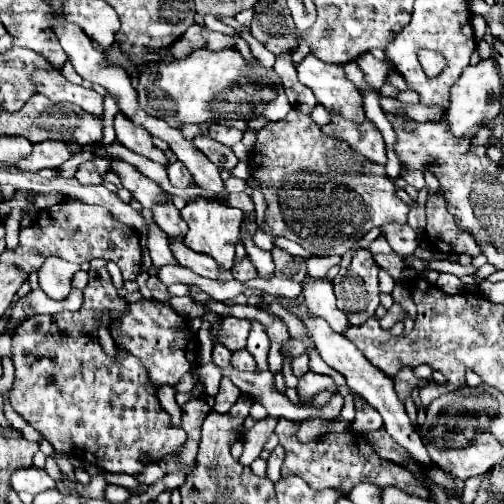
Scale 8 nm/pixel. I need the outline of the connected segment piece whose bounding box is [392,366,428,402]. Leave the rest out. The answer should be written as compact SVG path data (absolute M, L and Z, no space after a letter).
M410 366L402 368L402 370L400 370L392 380L394 380L396 394L400 396L402 402L410 396L410 392L412 392L414 388L422 388L422 386L428 384L428 380L420 380L420 378L416 378L416 376L414 376L414 370L412 370Z

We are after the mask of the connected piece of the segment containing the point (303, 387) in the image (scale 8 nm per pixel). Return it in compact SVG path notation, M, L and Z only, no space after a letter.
M308 371L298 378L297 392L300 398L304 399L334 384L334 380L329 375Z

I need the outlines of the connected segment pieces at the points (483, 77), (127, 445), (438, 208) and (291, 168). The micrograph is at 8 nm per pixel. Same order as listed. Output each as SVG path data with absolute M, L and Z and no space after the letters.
M492 60L478 62L476 66L468 66L458 78L458 82L450 88L450 106L444 112L444 122L448 124L450 132L456 138L464 138L472 128L492 124L492 120L502 110L500 100L502 100L502 84L500 84L500 74L494 62Z
M106 268L90 270L90 282L84 288L84 304L78 312L60 312L56 316L32 316L20 328L12 340L12 362L16 368L16 382L10 392L12 408L42 436L54 444L56 450L78 458L80 462L102 468L110 474L130 474L138 476L142 472L142 456L148 454L152 460L162 460L164 454L178 454L180 446L186 442L186 432L178 430L170 422L170 414L162 410L156 396L156 388L144 372L144 364L136 356L128 356L124 348L116 348L116 360L106 356L98 340L98 328L102 324L102 314L108 312L110 320L124 316L128 302L118 296L112 278Z
M438 188L436 194L428 196L426 202L426 214L428 214L428 226L424 230L424 236L428 242L436 246L436 250L444 254L481 254L479 245L468 232L460 232L456 228L456 220L450 212L446 212L444 204L444 188Z
M292 106L284 120L272 122L258 132L258 140L248 154L248 166L252 176L262 184L268 202L264 230L272 236L280 234L316 256L342 256L372 228L380 228L388 222L406 224L410 212L410 208L396 196L396 188L382 164L366 160L342 140L324 136L318 124L298 106Z

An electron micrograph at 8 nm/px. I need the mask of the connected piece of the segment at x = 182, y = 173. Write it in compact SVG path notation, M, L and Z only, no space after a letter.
M180 162L168 164L168 178L170 178L170 184L178 186L178 188L186 188L192 182L192 174Z

